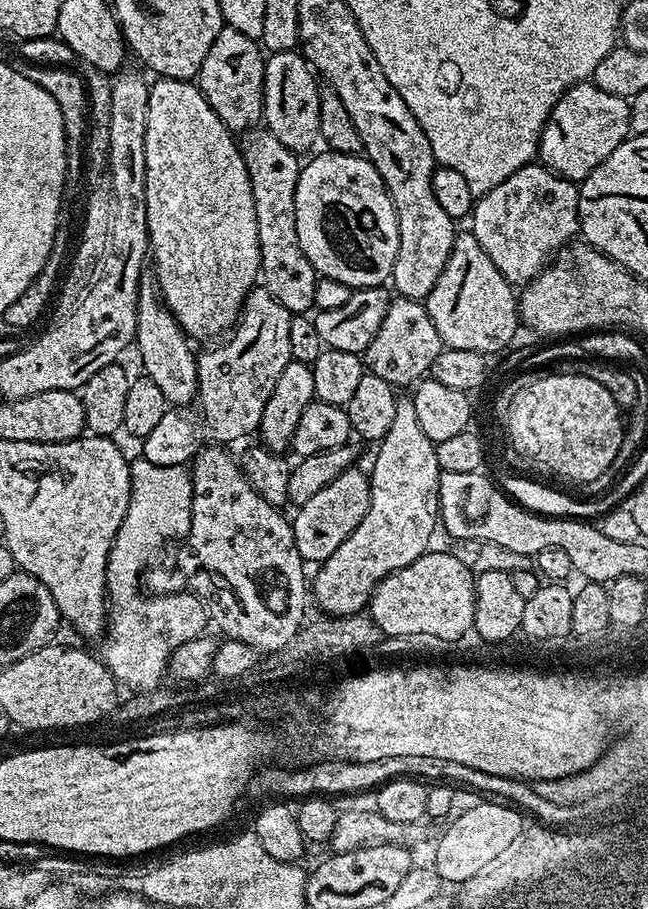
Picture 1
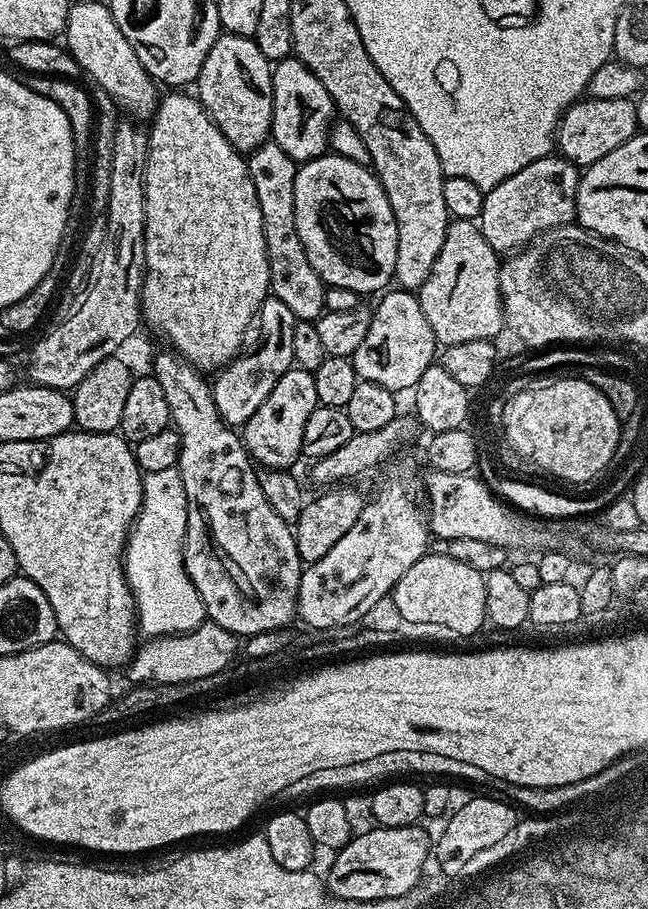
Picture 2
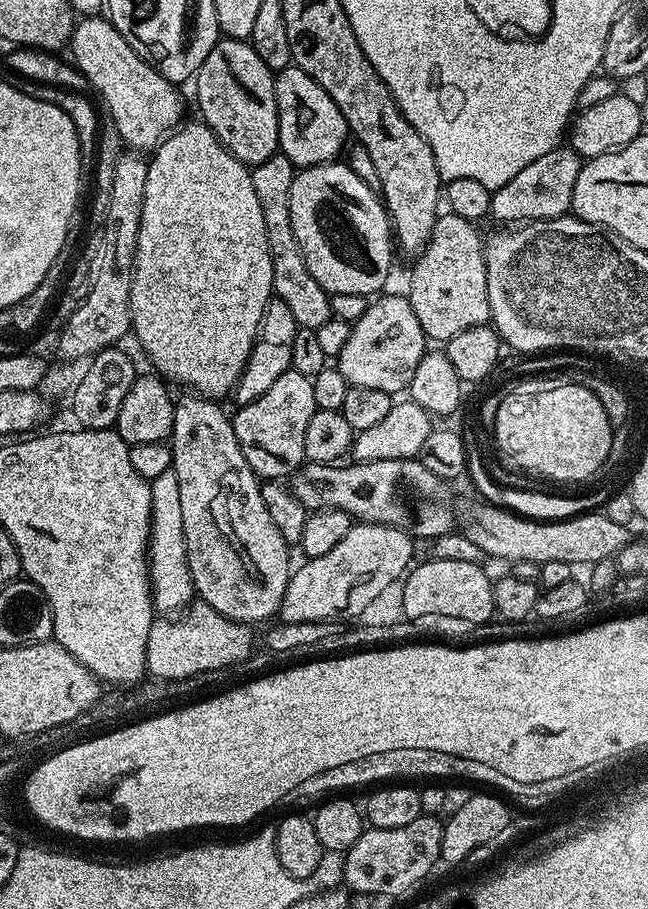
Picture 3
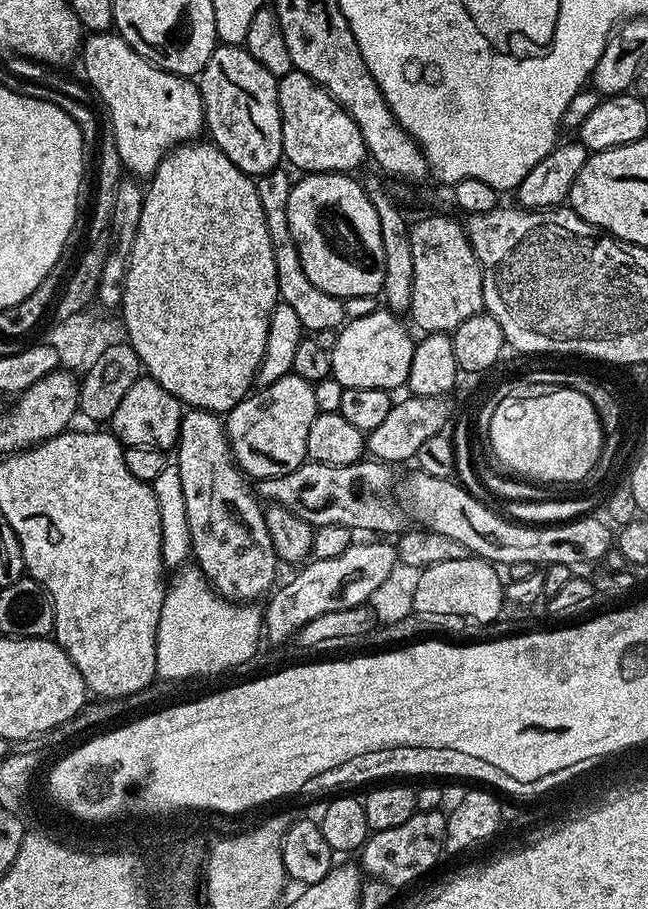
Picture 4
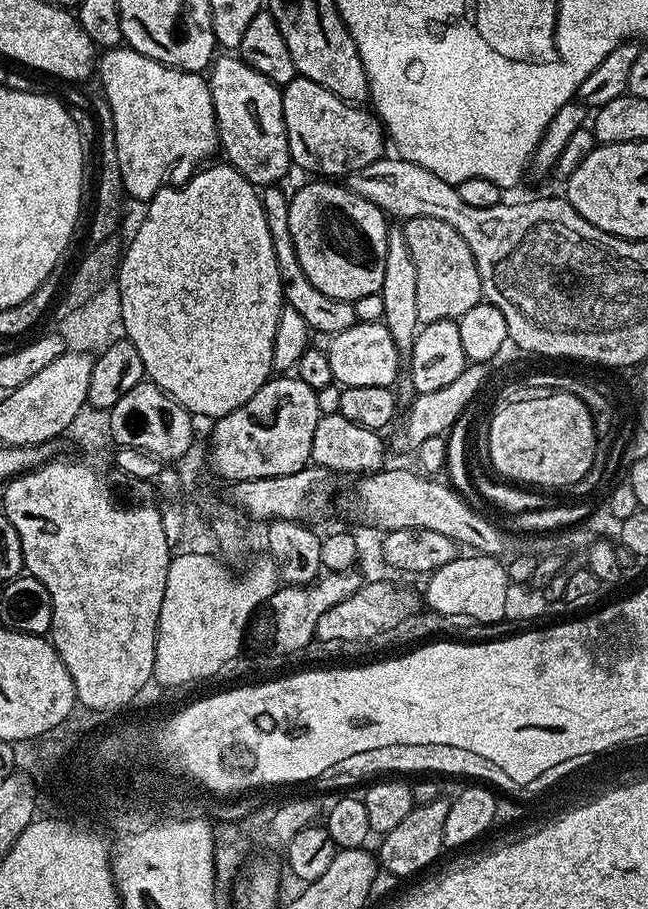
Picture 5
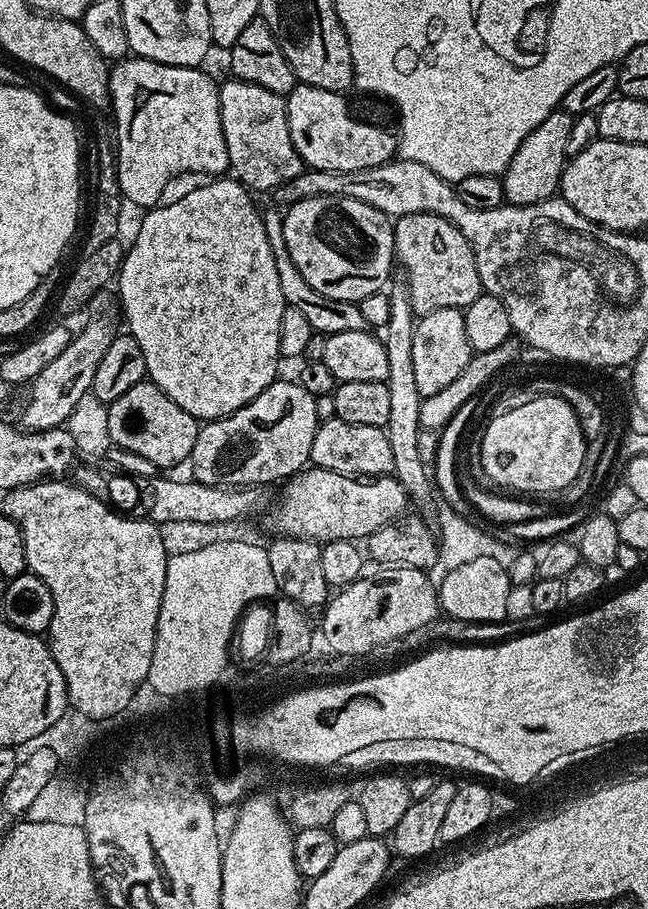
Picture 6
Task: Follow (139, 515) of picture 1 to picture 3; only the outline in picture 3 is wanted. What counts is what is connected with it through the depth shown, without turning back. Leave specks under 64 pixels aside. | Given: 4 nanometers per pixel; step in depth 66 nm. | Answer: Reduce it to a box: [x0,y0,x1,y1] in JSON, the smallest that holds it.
[148,470,194,614]

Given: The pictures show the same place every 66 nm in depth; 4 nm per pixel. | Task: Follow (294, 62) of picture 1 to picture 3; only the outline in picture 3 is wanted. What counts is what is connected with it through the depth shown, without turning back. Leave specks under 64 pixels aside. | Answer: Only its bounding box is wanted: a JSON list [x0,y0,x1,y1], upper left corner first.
[275,66,350,169]

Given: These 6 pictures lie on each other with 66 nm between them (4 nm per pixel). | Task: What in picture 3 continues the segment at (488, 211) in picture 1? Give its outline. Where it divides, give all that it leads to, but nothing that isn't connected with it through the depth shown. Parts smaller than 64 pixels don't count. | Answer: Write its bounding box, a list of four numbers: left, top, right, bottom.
[491,146,582,226]

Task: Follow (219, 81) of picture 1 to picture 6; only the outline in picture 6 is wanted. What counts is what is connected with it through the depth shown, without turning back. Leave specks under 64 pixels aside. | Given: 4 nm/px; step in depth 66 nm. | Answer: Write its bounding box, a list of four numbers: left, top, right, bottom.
[219,78,305,193]

